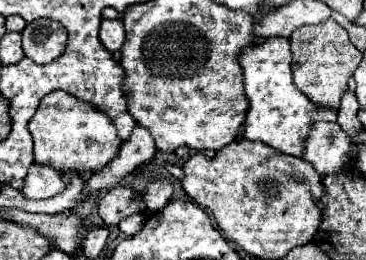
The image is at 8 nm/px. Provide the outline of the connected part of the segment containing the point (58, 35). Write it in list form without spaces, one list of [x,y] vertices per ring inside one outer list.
[[[33,20],[21,34],[25,56],[37,64],[49,64],[65,50],[67,32],[55,20]]]

